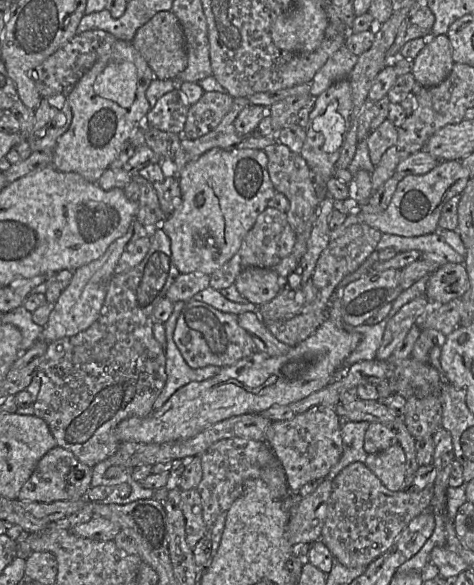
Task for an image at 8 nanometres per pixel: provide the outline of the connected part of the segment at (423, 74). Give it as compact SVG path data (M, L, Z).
M446 34L430 37L413 60L412 75L422 87L440 84L450 74L454 65L452 48Z

